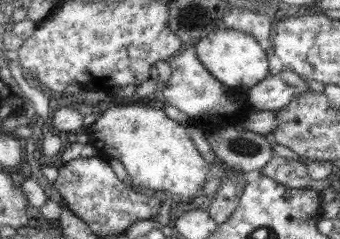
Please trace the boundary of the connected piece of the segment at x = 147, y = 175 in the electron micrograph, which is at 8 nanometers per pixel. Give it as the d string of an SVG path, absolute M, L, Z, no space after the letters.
M115 101L103 106L98 114L98 119L86 129L89 135L89 144L93 145L101 156L105 158L118 159L124 165L131 179L134 191L141 191L142 188L175 194L187 200L192 200L200 195L204 181L208 177L208 161L202 159L200 151L192 143L192 138L186 135L186 127L168 119L162 109L152 109L146 106L145 101L136 101L135 104L120 104Z

